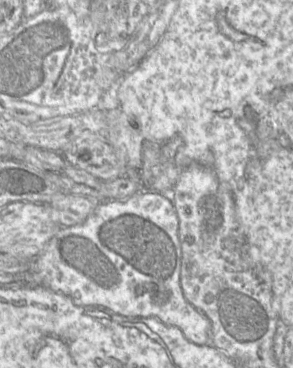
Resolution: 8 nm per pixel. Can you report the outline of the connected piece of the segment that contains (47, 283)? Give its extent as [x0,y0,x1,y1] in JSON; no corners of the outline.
[26,190,210,345]

